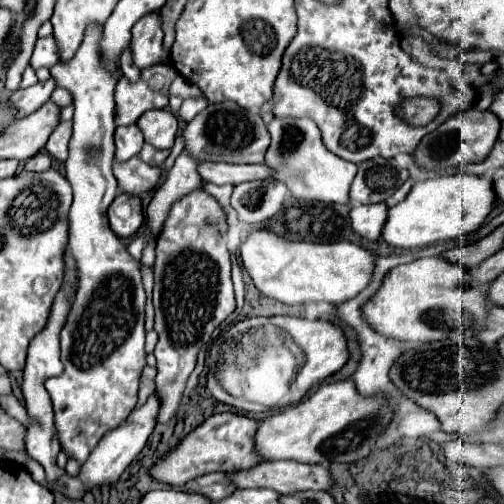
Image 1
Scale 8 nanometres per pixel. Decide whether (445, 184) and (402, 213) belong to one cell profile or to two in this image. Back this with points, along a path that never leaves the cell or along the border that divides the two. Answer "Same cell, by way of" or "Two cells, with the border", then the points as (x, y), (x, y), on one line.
Same cell, by way of (408, 213)

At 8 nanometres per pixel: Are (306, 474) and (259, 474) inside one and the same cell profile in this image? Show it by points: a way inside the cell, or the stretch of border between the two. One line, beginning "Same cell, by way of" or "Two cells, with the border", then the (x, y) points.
Same cell, by way of (264, 469)

